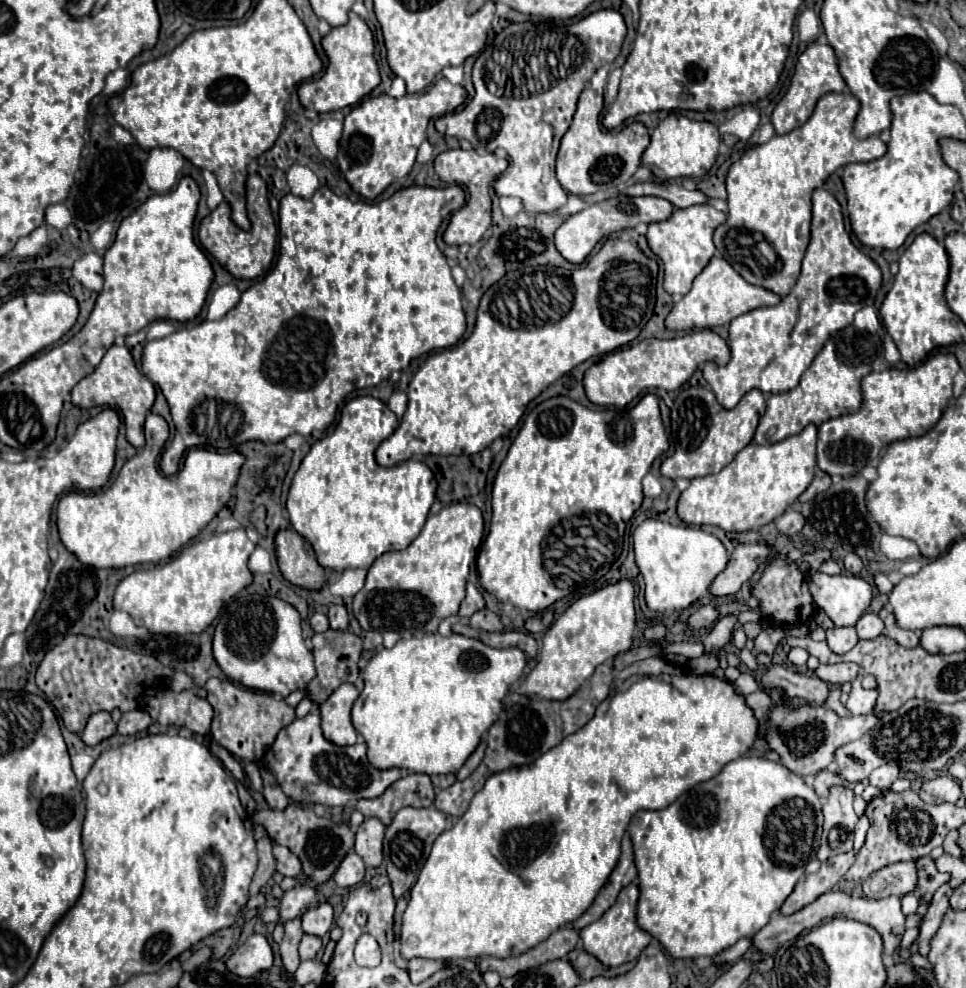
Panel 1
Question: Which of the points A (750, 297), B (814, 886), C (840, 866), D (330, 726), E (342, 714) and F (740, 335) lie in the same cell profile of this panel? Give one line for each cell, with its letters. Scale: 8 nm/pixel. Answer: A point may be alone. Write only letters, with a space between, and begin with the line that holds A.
A
B C
D E
F

